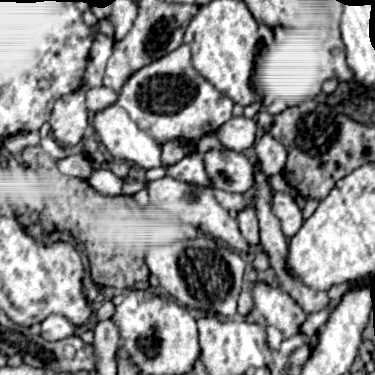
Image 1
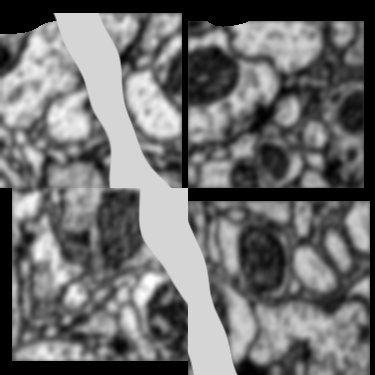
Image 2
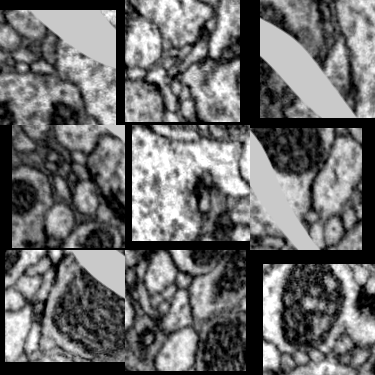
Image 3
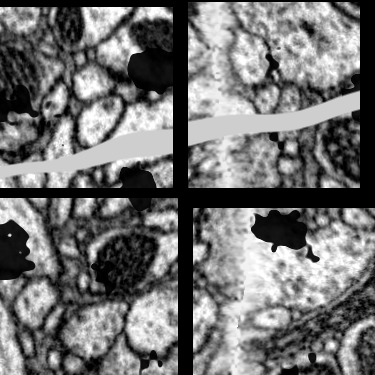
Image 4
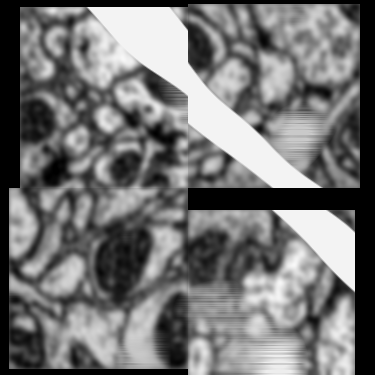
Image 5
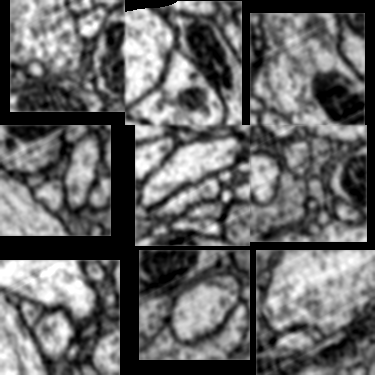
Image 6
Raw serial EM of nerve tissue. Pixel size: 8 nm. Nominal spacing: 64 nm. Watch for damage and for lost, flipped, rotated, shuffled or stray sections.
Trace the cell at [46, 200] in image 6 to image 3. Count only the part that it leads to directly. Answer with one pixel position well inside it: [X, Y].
[162, 272]

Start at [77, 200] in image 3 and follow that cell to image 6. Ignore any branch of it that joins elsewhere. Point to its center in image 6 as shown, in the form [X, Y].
[145, 128]

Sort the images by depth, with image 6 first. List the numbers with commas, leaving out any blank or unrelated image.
6, 4, 1, 5, 2, 3

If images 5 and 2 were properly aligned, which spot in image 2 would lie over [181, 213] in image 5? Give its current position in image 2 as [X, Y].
[213, 210]

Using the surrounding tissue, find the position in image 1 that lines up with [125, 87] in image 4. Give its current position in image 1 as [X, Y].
[199, 138]

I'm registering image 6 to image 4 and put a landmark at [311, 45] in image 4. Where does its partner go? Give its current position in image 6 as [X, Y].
[338, 122]

